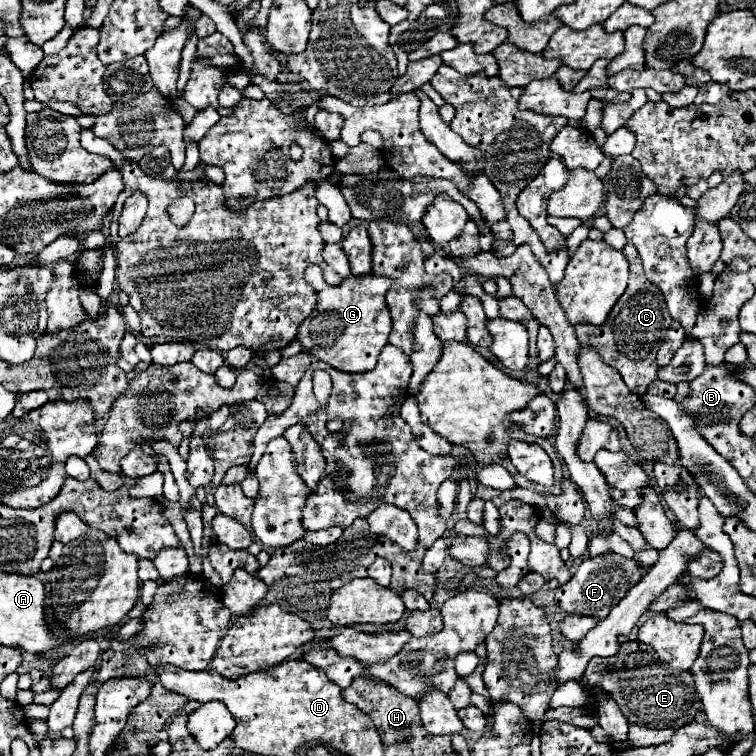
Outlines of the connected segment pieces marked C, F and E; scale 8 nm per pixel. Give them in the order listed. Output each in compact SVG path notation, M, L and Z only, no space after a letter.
M624 245L622 253L630 263L630 279L628 279L626 293L622 295L622 299L618 299L616 307L612 309L610 319L604 325L600 327L578 325L576 337L580 343L586 343L592 349L596 349L602 361L614 367L622 375L624 383L628 385L632 393L644 395L648 385L656 379L656 371L658 371L656 351L660 349L658 343L660 339L664 339L664 331L668 331L672 317L668 315L668 307L664 303L664 295L660 295L660 289L644 277L636 247Z
M602 553L600 557L588 557L586 561L582 561L580 567L582 575L576 573L566 585L560 585L556 589L556 603L566 613L588 615L594 617L596 621L606 619L614 603L620 601L624 593L628 593L628 587L632 587L632 583L638 583L644 577L634 559L624 559L616 553Z
M626 641L620 645L620 651L612 659L600 659L594 657L588 663L584 683L596 685L596 673L600 689L604 689L608 695L614 697L618 707L622 709L628 723L634 725L646 725L652 729L660 727L684 727L696 719L698 713L702 713L700 697L696 695L694 677L690 671L672 671L666 663L660 663L660 657L656 651L646 647L640 641Z

